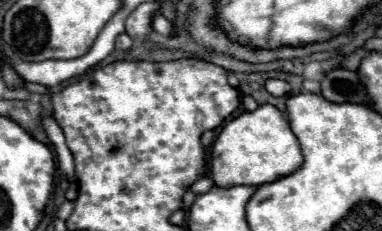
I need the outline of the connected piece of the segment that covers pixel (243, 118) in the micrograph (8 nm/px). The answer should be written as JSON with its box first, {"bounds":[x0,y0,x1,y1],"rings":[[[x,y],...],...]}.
{"bounds":[210,106,302,188],"rings":[[[258,106],[254,112],[244,112],[230,120],[212,144],[210,176],[220,188],[232,188],[232,184],[260,186],[292,174],[302,164],[302,152],[296,136],[292,134],[284,114],[270,106]]]}

